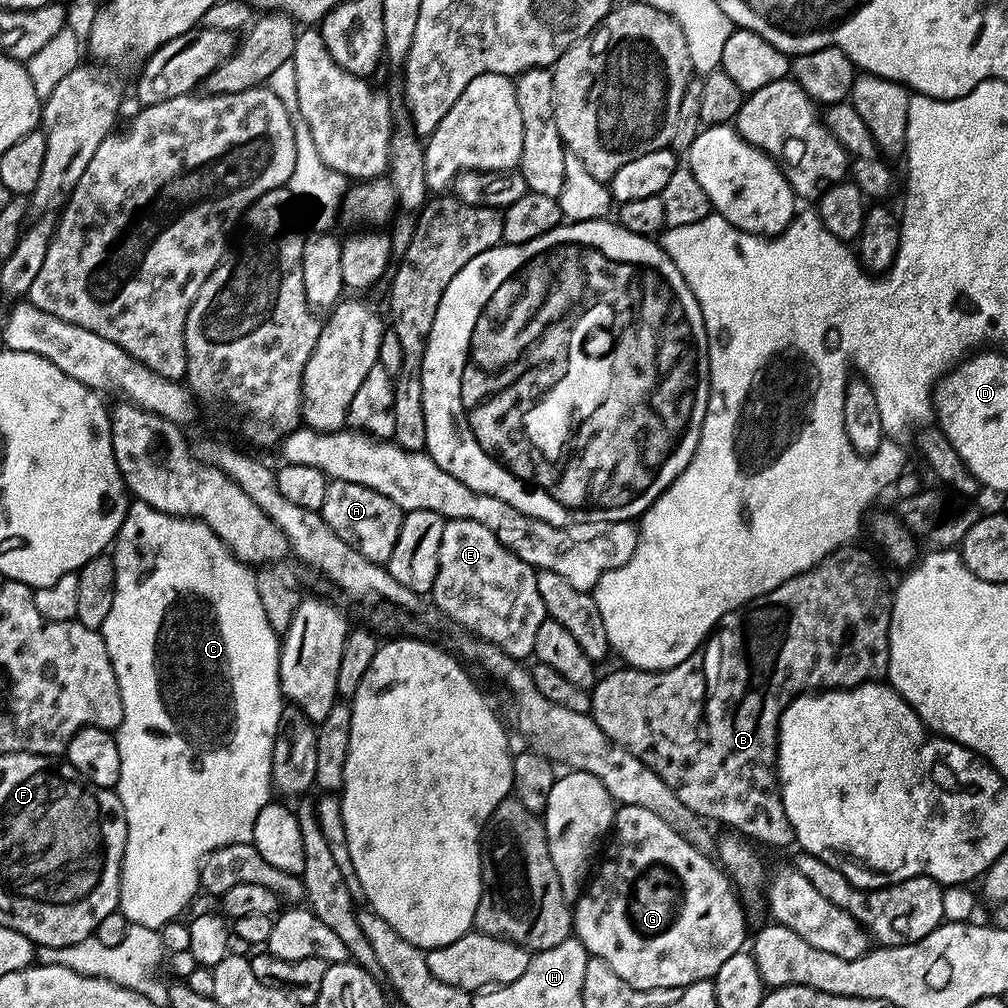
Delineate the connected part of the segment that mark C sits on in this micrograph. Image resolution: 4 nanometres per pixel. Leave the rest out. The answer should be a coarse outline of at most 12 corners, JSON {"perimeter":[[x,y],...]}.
{"perimeter":[[129,503],[118,910],[159,930],[273,799],[256,572]]}

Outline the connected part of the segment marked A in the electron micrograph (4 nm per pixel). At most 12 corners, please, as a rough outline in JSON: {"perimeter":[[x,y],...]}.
{"perimeter":[[333,480],[320,517],[370,562],[387,565],[403,510]]}

